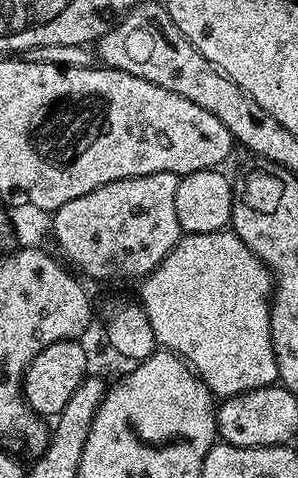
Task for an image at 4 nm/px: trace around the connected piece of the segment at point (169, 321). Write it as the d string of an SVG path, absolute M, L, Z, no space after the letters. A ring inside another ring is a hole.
M229 228L216 230L214 233L190 234L179 236L178 242L168 251L168 255L149 273L141 282L142 298L140 304L146 310L152 332L157 344L163 350L175 353L181 357L199 377L205 381L215 398L225 399L235 397L241 393L247 393L260 387L268 387L278 381L278 364L272 347L272 335L270 334L270 299L272 296L272 274L265 263L261 261Z

